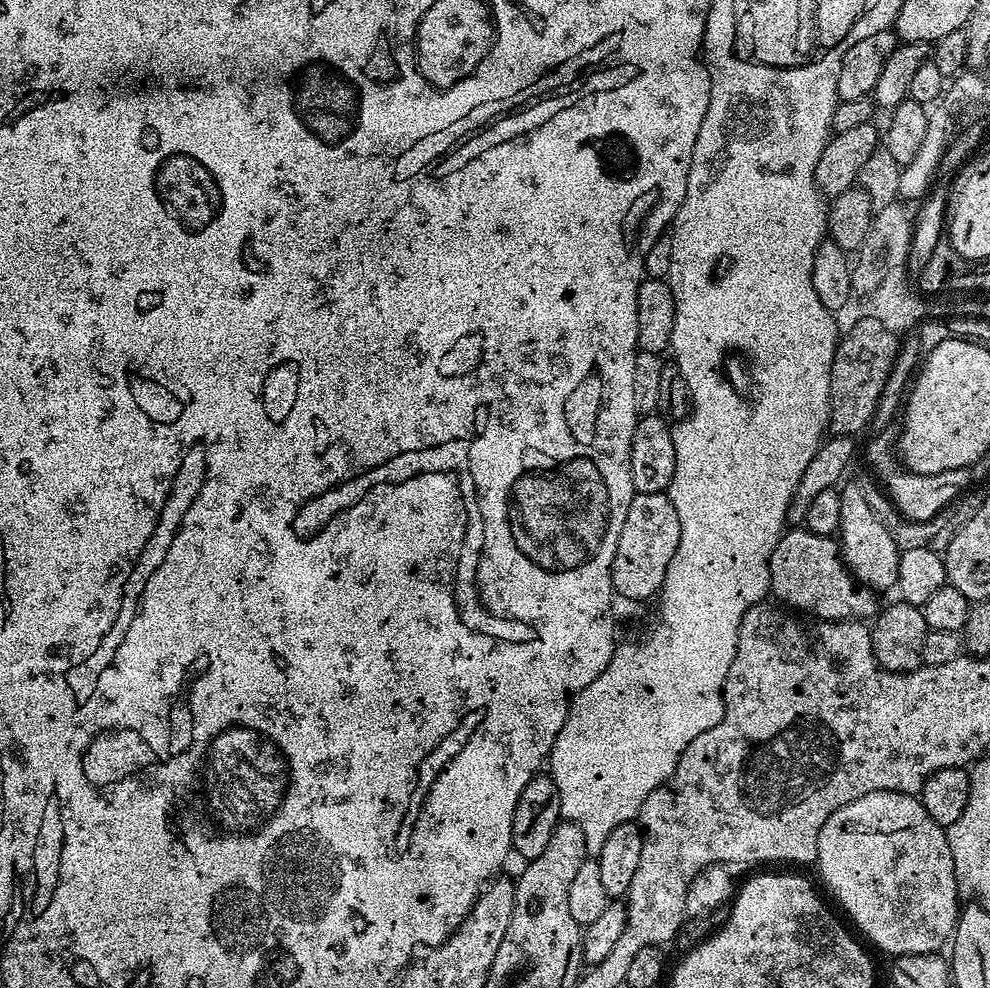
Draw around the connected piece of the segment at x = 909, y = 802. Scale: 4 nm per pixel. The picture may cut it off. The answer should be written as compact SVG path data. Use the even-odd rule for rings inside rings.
M871 792L834 810L818 834L814 864L820 867L820 876L832 891L833 898L856 923L855 931L869 945L872 943L874 947L889 952L889 957L939 953L940 947L943 944L945 947L946 941L956 930L962 893L956 883L948 833L944 826L930 818L915 795L906 792Z

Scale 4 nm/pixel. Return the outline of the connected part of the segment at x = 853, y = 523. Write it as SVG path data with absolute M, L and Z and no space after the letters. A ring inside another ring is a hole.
M845 483L839 489L840 505L840 530L838 533L838 543L840 546L840 556L844 559L844 565L848 568L857 585L870 588L877 594L895 589L898 578L898 562L900 561L900 548L895 544L892 537L892 529L888 524L884 525L876 517L877 510L874 504L865 499L861 499L861 493L857 487Z

